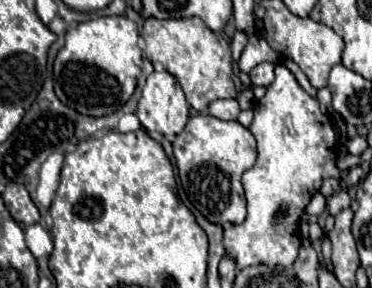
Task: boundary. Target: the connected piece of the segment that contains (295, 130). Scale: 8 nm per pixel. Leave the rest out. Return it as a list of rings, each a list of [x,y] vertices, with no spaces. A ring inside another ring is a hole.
[[[276,64],[274,72],[276,72],[276,78],[266,88],[264,98],[258,100],[258,104],[254,106],[254,120],[250,124],[250,132],[254,134],[258,142],[258,160],[242,176],[242,186],[246,190],[246,200],[248,200],[248,216],[238,226],[224,226],[226,254],[230,254],[236,260],[238,268],[246,268],[258,262],[266,262],[270,266],[274,264],[292,266],[294,258],[298,256],[298,246],[300,246],[298,220],[300,220],[302,210],[308,206],[312,194],[320,190],[322,178],[334,176],[340,180],[345,174],[336,168],[338,144],[336,144],[330,118],[320,112],[318,102],[300,88],[300,84],[296,82],[296,78],[292,76],[288,68],[284,68],[282,64]]]

